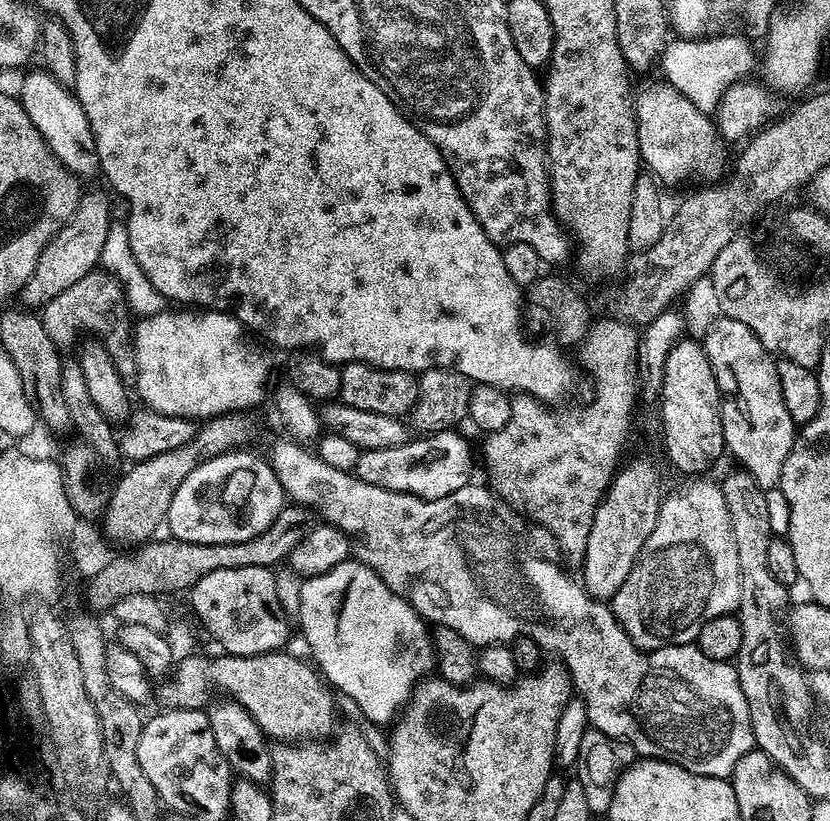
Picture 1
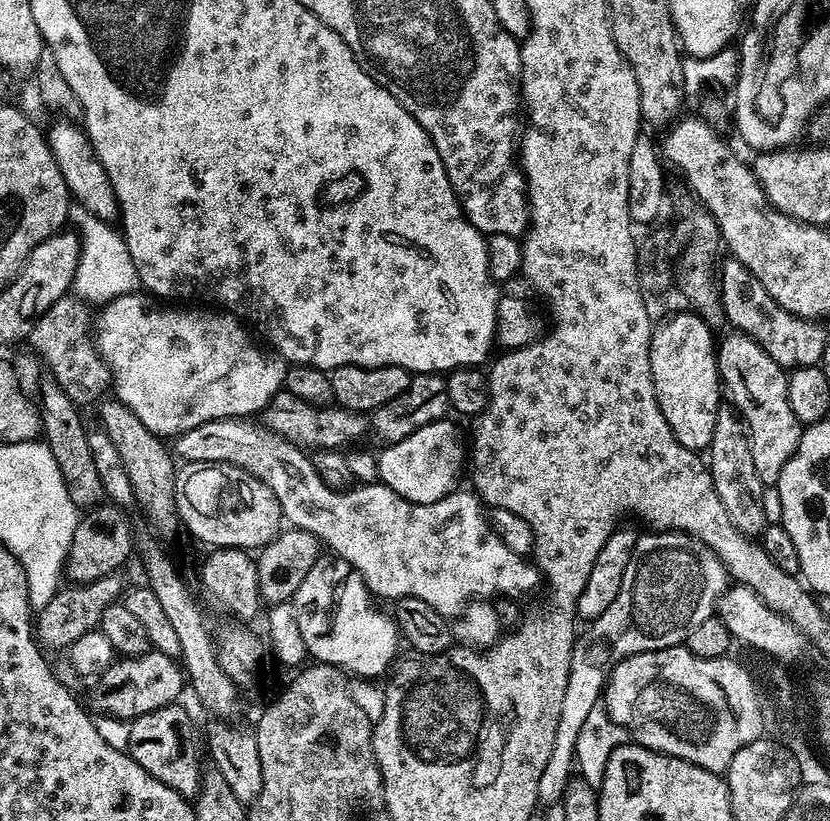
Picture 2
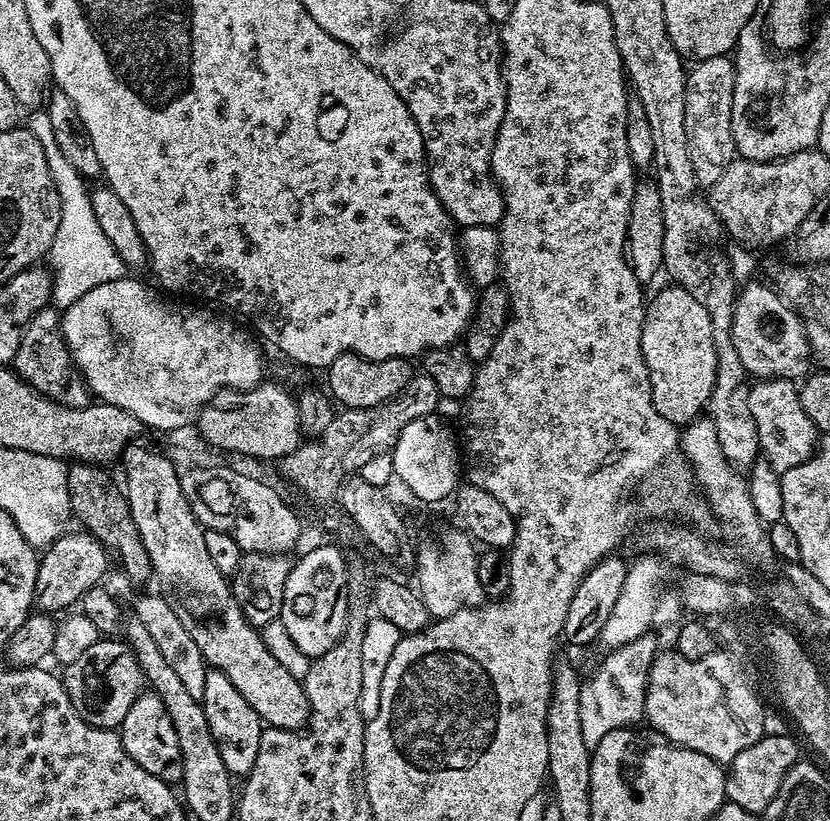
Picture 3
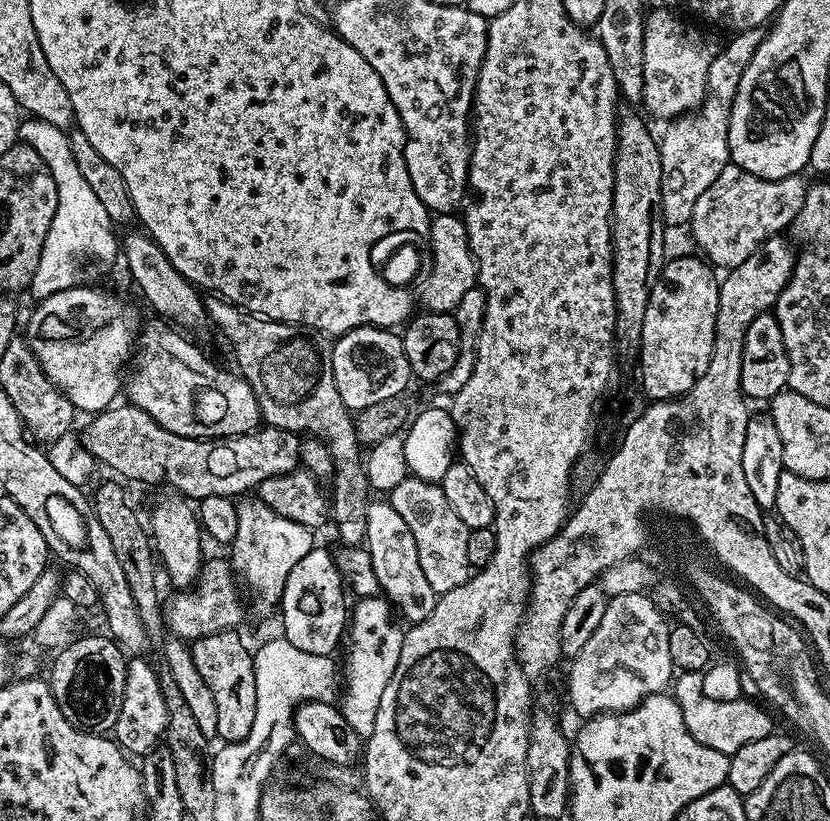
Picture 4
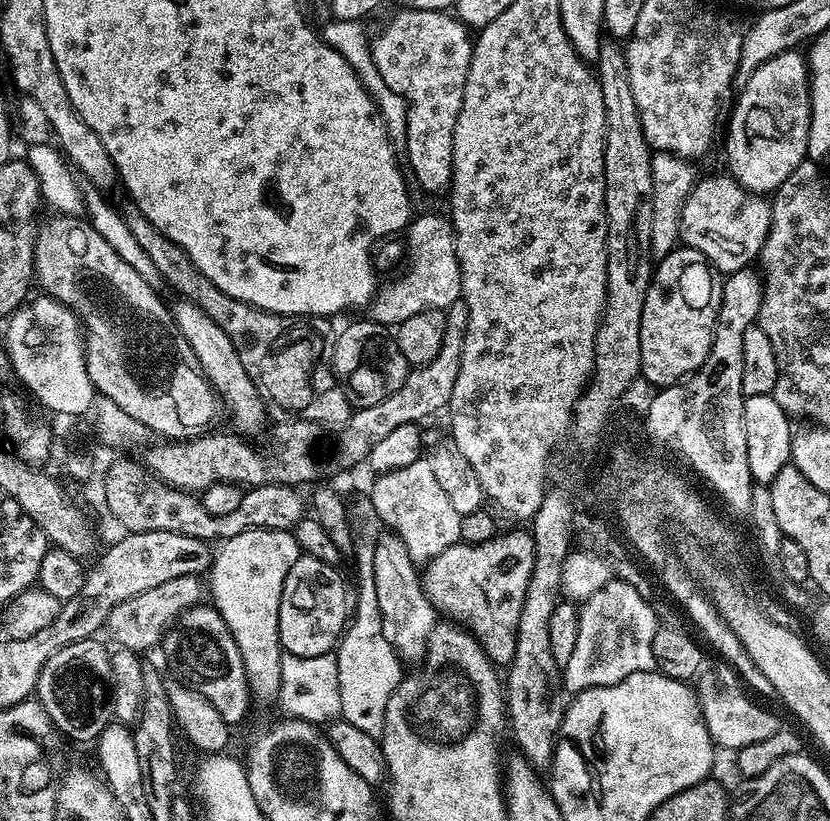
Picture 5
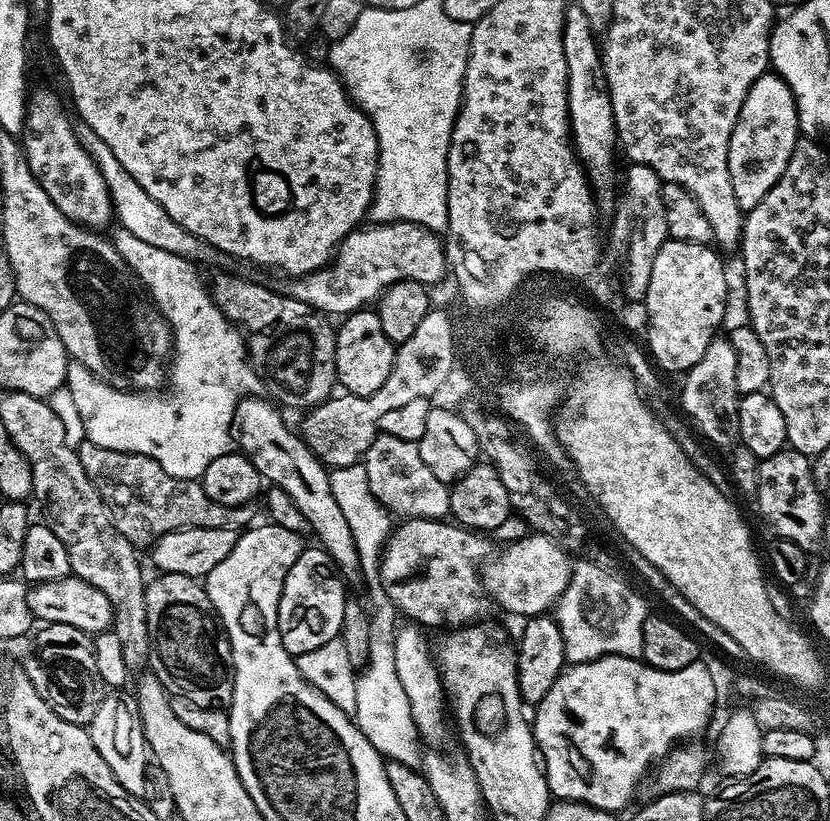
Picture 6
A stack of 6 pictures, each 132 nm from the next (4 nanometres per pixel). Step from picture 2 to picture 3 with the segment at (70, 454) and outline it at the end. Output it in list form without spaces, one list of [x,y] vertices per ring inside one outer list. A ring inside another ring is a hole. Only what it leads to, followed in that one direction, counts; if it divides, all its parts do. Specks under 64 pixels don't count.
[[[74,462],[67,467],[67,489],[69,491],[70,510],[83,523],[83,529],[95,537],[108,554],[118,560],[125,574],[140,584],[151,579],[153,575],[149,554],[142,546],[141,535],[134,523],[133,515],[125,489],[116,484],[107,473],[108,470],[99,465]]]

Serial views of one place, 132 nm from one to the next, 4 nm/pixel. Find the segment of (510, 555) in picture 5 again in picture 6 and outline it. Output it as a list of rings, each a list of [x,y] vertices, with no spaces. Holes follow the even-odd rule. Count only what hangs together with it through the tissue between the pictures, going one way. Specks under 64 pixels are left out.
[[[408,518],[397,523],[380,555],[380,580],[397,613],[428,630],[483,621],[490,597],[484,588],[481,565],[493,555],[491,543],[487,535],[447,519]]]

